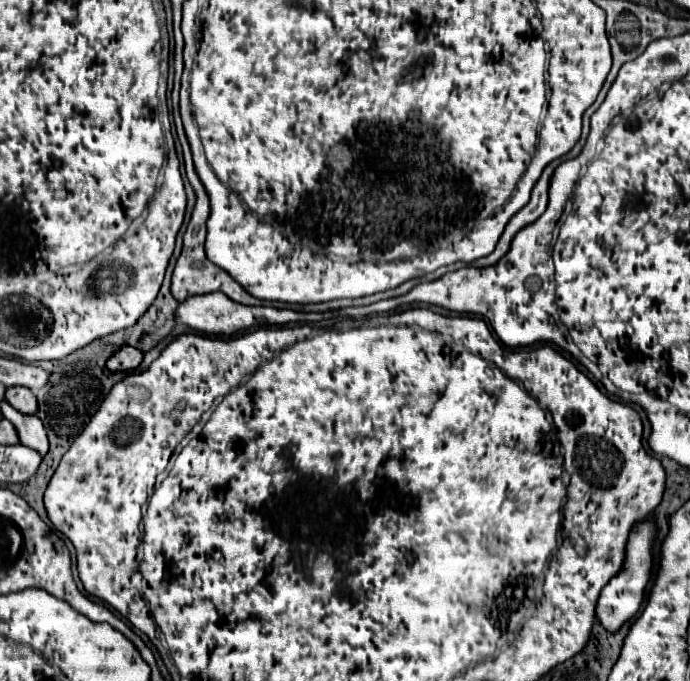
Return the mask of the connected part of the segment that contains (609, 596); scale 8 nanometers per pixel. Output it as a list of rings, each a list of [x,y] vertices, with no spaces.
[[[648,519],[640,525],[634,527],[632,535],[630,535],[630,541],[628,541],[628,549],[626,549],[626,565],[622,569],[622,573],[618,577],[614,577],[600,593],[600,601],[598,601],[598,607],[596,607],[596,613],[598,613],[598,621],[608,629],[608,631],[618,631],[618,627],[628,621],[630,617],[636,615],[636,611],[640,609],[640,603],[642,603],[642,597],[644,597],[644,587],[648,583],[648,577],[650,577],[650,567],[652,567],[652,555],[650,555],[650,549],[652,549],[652,539],[654,539],[654,521]]]

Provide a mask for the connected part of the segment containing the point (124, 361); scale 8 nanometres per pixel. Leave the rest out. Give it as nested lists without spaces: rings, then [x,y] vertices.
[[[122,345],[106,361],[106,367],[110,371],[130,371],[130,369],[136,369],[140,363],[142,363],[142,351],[138,351],[136,347],[130,347],[130,345]]]

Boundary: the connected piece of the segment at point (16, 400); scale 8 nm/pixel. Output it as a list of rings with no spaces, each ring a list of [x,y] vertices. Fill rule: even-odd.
[[[8,387],[6,389],[6,401],[22,413],[34,413],[34,409],[36,409],[34,393],[26,387]]]

